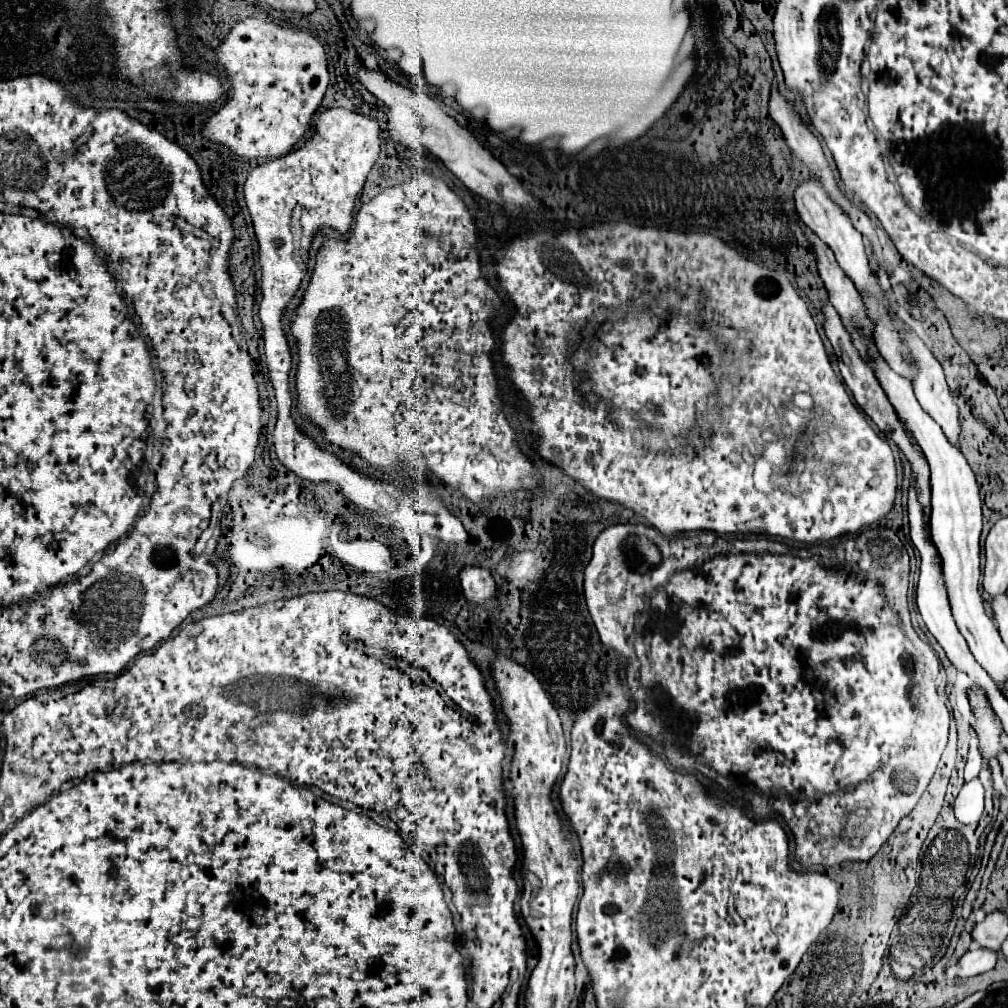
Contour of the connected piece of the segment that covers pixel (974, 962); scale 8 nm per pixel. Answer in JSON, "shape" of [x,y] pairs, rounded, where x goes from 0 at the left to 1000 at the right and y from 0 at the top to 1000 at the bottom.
{"shape":[[[965,939],[951,951],[951,957],[953,957],[951,969],[967,969],[973,965],[979,965],[979,963],[987,961],[987,957],[989,957],[989,943]]]}

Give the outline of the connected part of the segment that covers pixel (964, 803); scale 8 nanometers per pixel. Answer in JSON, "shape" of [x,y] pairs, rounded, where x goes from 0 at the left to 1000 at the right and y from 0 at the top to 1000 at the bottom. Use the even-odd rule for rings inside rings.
{"shape":[[[971,771],[959,775],[953,783],[953,787],[949,789],[947,797],[947,811],[953,816],[967,816],[971,814],[973,807],[975,807],[975,779],[971,775]]]}

